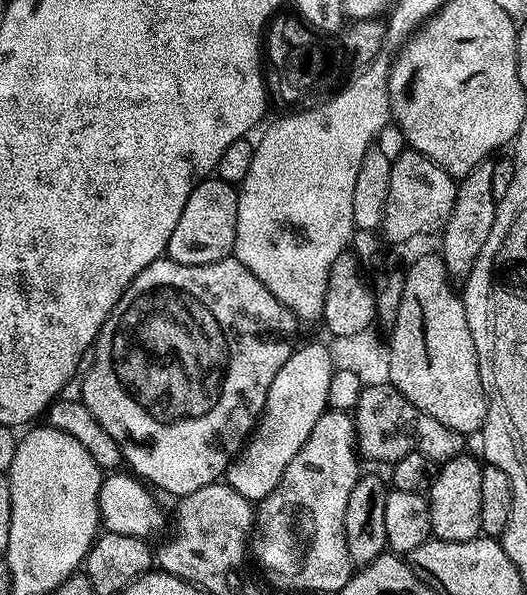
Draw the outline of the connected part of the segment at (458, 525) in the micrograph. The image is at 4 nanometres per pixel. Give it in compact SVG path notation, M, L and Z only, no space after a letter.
M456 454L451 460L440 463L434 473L427 495L434 538L442 538L445 542L466 542L481 534L479 508L483 504L482 463L476 457L473 459L471 454Z

